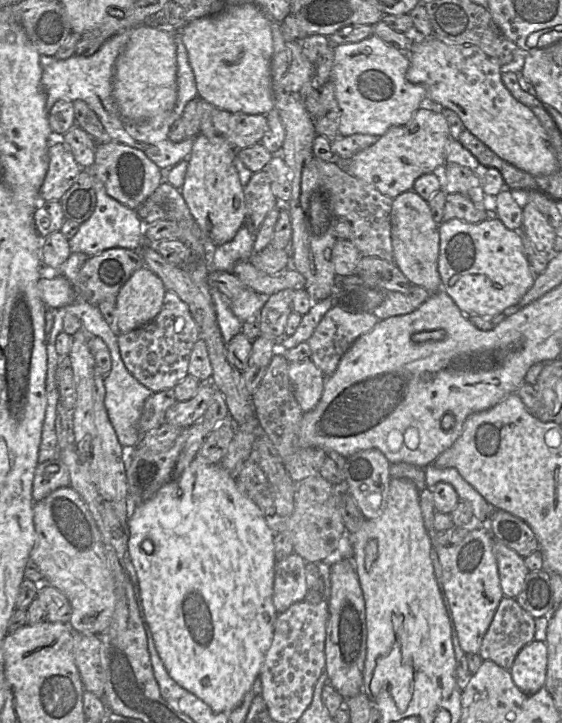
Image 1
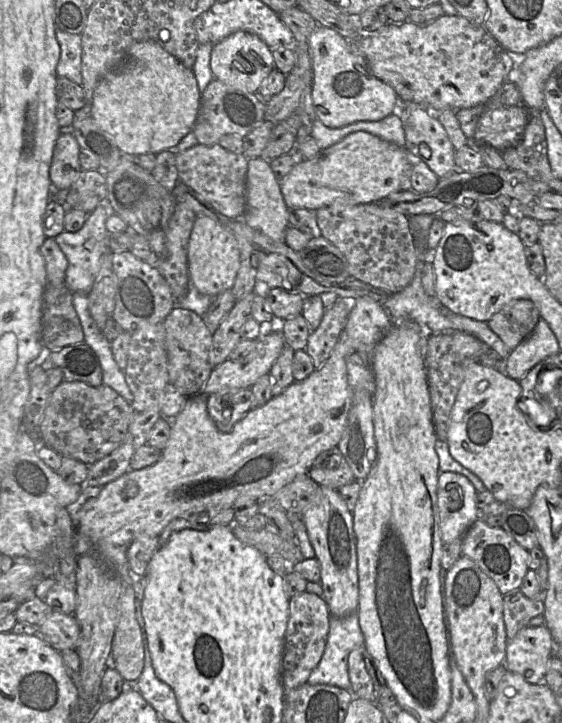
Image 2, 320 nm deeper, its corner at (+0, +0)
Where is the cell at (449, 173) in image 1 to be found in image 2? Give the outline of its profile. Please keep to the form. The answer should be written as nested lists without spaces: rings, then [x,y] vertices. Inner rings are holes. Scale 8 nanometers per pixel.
[[[405,101],[400,119],[405,133],[405,148],[412,159],[423,161],[439,178],[455,172],[455,148],[444,127],[435,117],[428,114],[425,107],[414,102]]]

